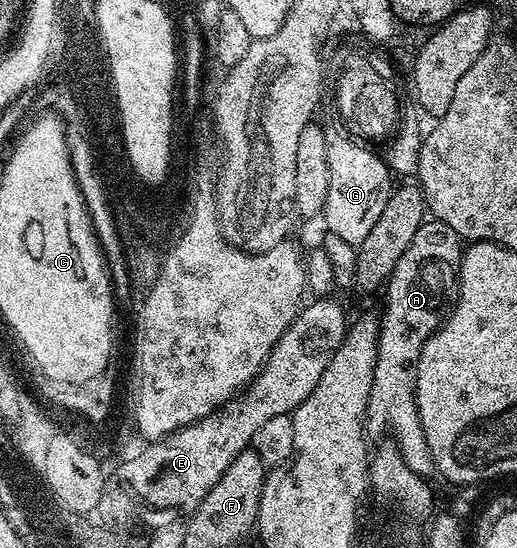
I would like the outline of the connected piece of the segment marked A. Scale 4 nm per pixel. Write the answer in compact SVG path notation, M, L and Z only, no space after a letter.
M439 221L439 229L447 237L435 237L435 241L423 237L419 249L409 248L401 255L385 282L387 306L381 312L377 367L373 371L373 391L365 426L372 438L388 433L409 469L424 479L430 478L430 473L434 474L437 468L415 402L415 365L425 343L439 330L459 295L459 264L465 248L453 227Z

